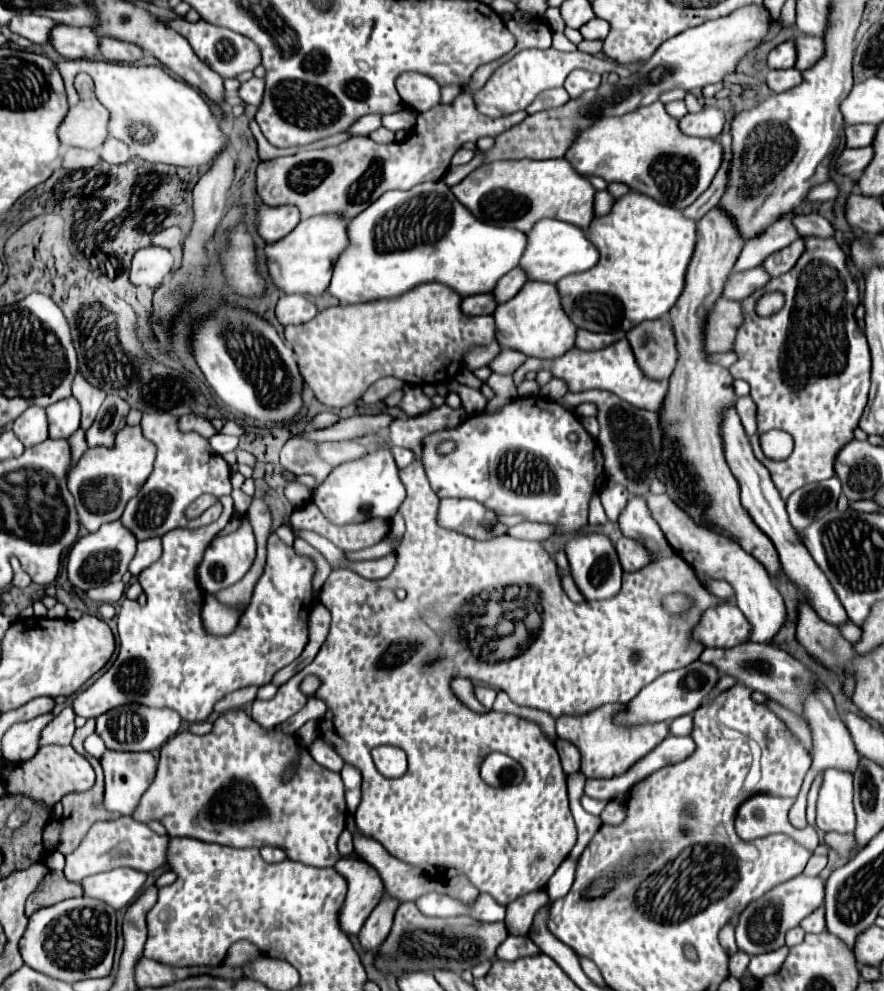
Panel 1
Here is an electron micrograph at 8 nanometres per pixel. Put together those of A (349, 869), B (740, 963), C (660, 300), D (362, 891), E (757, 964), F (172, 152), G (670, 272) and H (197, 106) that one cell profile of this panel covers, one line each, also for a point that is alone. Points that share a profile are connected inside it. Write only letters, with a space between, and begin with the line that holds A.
A D
B
C G
E
F H

